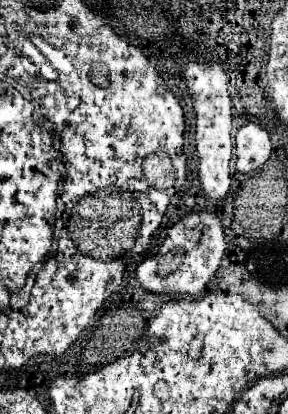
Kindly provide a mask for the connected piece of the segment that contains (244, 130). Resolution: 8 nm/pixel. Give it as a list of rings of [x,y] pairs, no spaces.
[[[256,122],[244,124],[236,134],[236,152],[238,152],[236,168],[240,172],[252,172],[260,168],[270,158],[272,152],[268,132]]]

